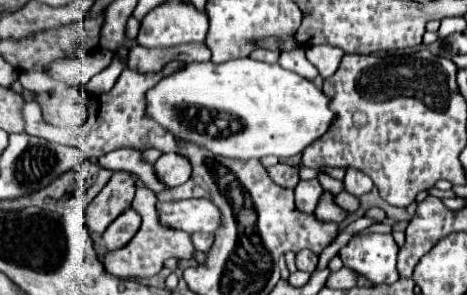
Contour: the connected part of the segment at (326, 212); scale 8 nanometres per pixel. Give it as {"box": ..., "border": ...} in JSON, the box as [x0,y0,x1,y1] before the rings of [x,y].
{"box":[314,193,346,223],"border":[[[324,193],[314,215],[318,215],[318,219],[324,219],[324,221],[332,221],[332,223],[342,223],[346,219],[346,211],[342,211],[336,203],[334,203],[334,197],[330,193]]]}

